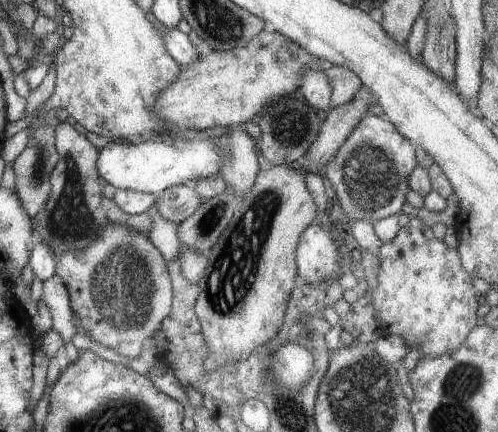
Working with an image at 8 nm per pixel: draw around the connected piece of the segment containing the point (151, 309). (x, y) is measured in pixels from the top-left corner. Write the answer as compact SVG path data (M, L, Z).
M110 222L90 247L80 251L62 253L60 259L55 259L54 274L58 275L68 291L69 307L80 322L82 329L90 340L114 351L127 361L140 357L140 351L147 339L158 331L162 319L170 313L172 291L171 280L167 271L167 263L151 245L148 237L140 235L136 230L123 224Z

